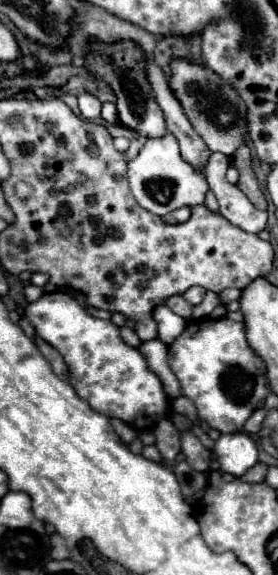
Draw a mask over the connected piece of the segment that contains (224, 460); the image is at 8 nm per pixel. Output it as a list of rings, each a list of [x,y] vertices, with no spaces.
[[[221,434],[213,448],[219,466],[223,472],[233,476],[243,476],[251,466],[257,464],[257,446],[255,442],[243,434]]]

